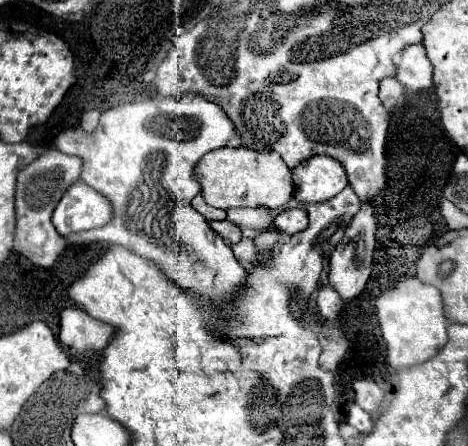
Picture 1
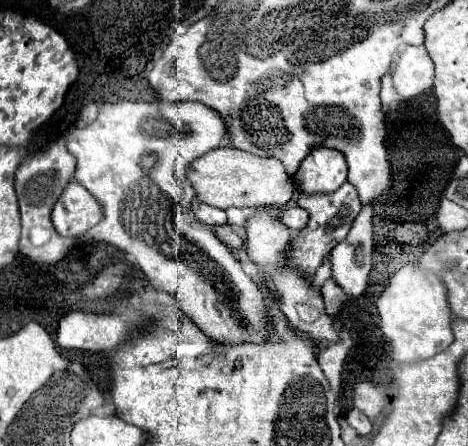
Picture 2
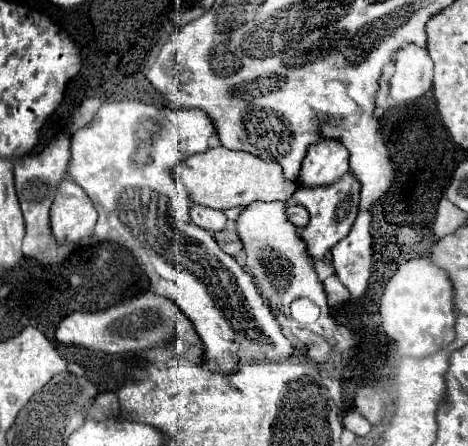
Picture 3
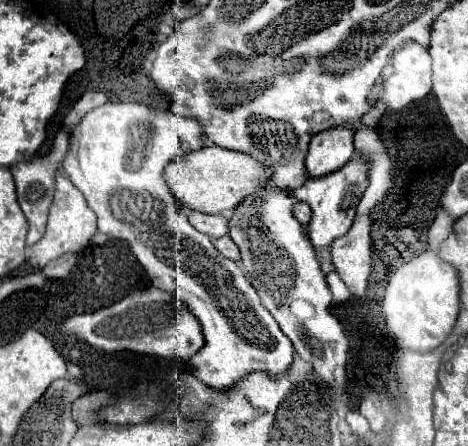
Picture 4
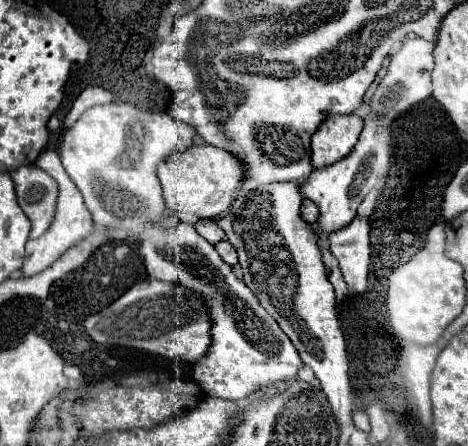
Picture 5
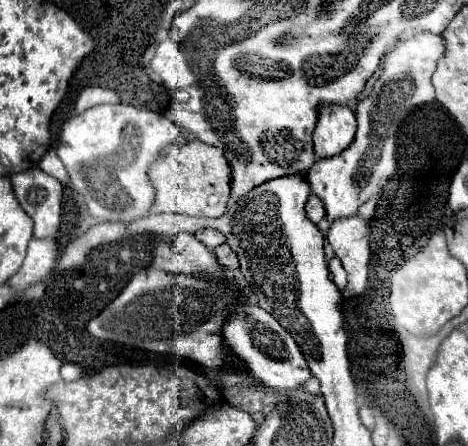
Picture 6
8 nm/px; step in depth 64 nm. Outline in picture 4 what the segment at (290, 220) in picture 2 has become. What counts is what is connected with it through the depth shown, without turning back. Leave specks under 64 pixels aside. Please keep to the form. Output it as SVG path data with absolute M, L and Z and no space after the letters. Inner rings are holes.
M298 202L298 204L294 206L294 216L300 220L300 224L302 224L302 226L306 226L306 224L310 222L310 218L312 218L312 212L310 212L308 204Z

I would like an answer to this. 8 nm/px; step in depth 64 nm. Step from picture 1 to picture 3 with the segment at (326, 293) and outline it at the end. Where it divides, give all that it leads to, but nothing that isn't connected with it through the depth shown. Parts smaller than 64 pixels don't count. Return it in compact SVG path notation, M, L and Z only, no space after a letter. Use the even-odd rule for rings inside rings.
M332 274L332 276L328 276L324 280L324 290L328 294L328 304L332 308L338 306L338 304L342 304L342 302L346 302L350 298L350 292L344 288L344 284L340 284L340 280L338 280L336 274Z

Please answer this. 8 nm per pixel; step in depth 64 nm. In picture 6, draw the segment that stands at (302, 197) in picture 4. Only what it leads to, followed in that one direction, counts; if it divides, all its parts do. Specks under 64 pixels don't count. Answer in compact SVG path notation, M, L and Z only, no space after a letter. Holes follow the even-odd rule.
M420 32L406 42L398 42L384 56L382 76L376 80L372 92L356 104L356 140L344 152L340 152L340 156L318 160L308 170L306 178L312 186L312 194L324 202L326 218L330 222L342 216L354 216L358 206L370 196L378 194L394 176L398 128L410 110L436 100L430 78L440 56L444 56L444 38L438 34Z

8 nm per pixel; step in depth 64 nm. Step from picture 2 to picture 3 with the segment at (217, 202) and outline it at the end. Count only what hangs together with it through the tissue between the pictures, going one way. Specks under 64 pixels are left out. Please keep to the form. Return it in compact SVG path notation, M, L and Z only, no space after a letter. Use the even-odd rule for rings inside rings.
M224 146L208 148L206 152L200 152L196 156L190 156L188 160L180 162L174 168L176 184L188 194L190 202L214 208L214 210L226 210L234 206L248 206L254 200L284 200L288 202L296 186L292 182L286 182L282 176L282 168L276 162L264 162L258 156L252 156L250 152L234 152Z

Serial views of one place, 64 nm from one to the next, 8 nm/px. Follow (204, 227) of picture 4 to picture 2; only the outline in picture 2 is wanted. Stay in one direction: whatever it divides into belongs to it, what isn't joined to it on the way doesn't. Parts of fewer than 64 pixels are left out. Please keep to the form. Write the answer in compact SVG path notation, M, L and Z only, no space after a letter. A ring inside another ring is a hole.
M198 198L192 200L192 212L194 212L194 216L196 216L202 224L206 224L206 226L224 226L224 224L226 224L226 214L224 214L224 210L212 208L212 206L204 204L204 202L200 202Z

